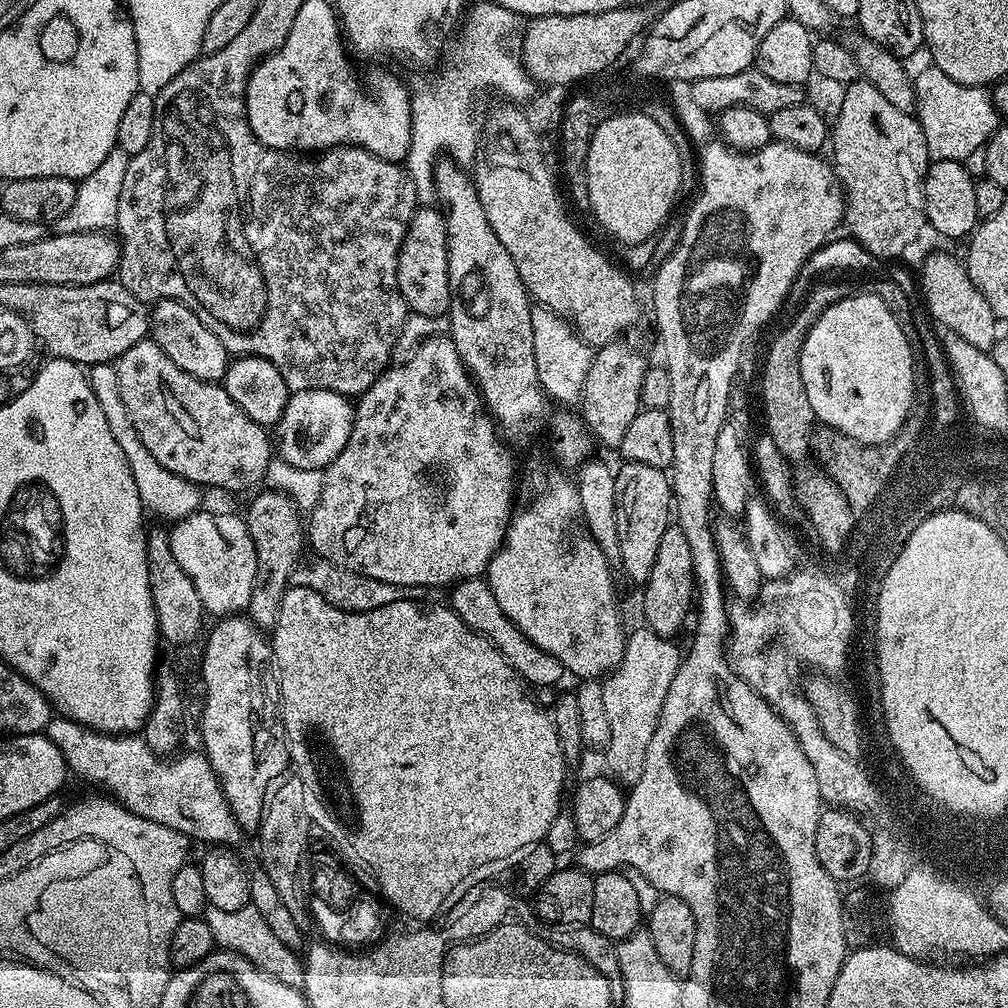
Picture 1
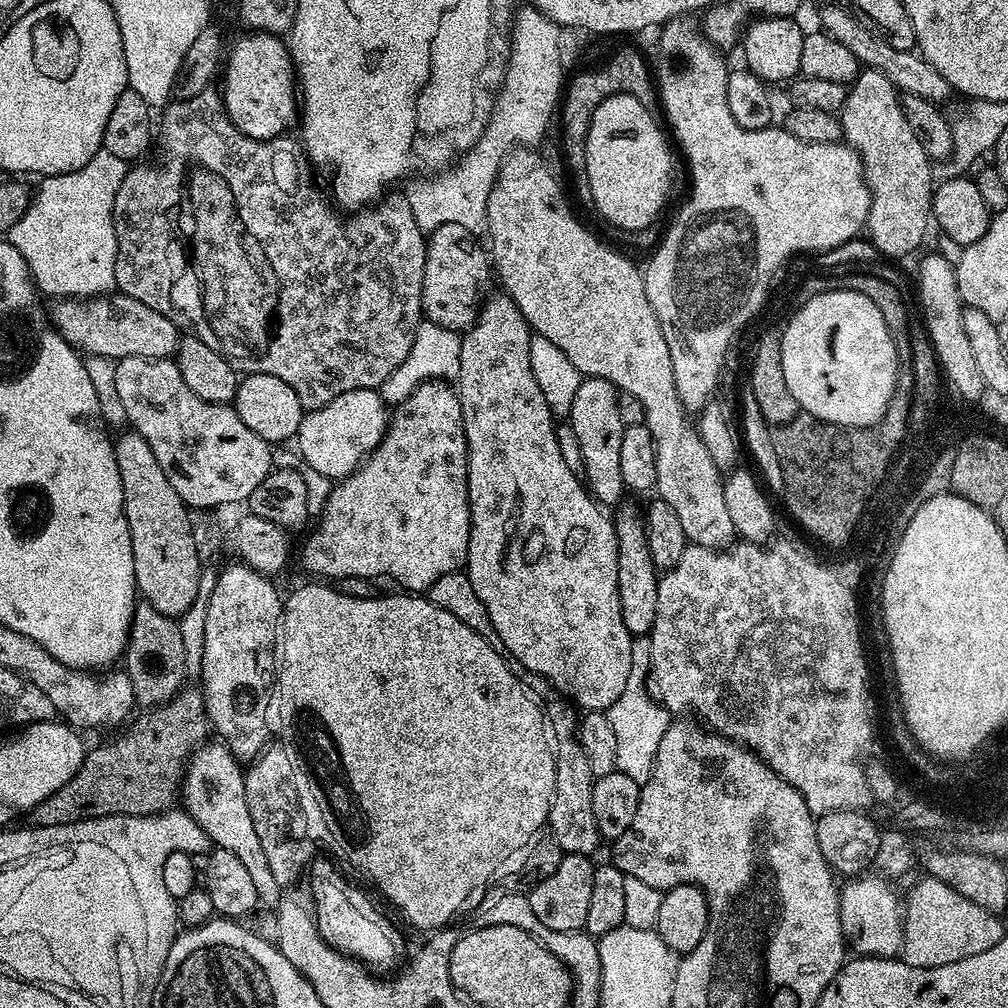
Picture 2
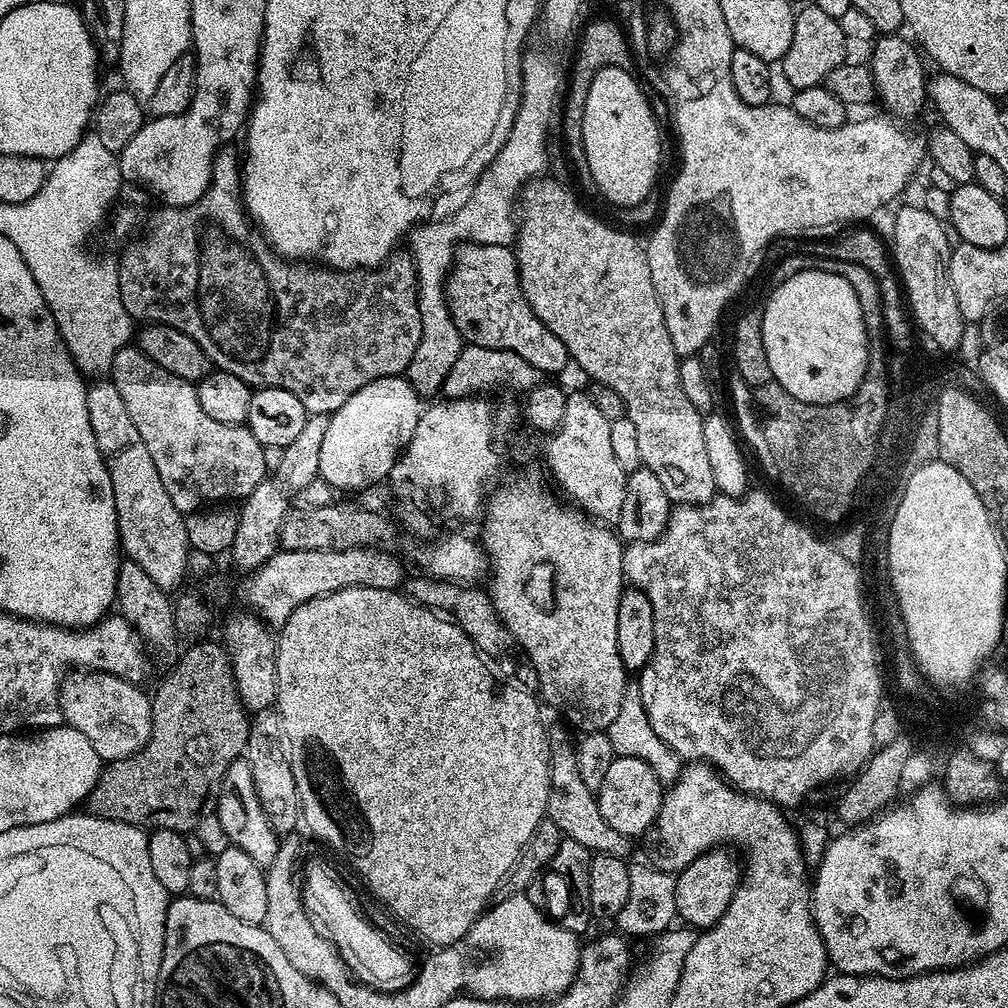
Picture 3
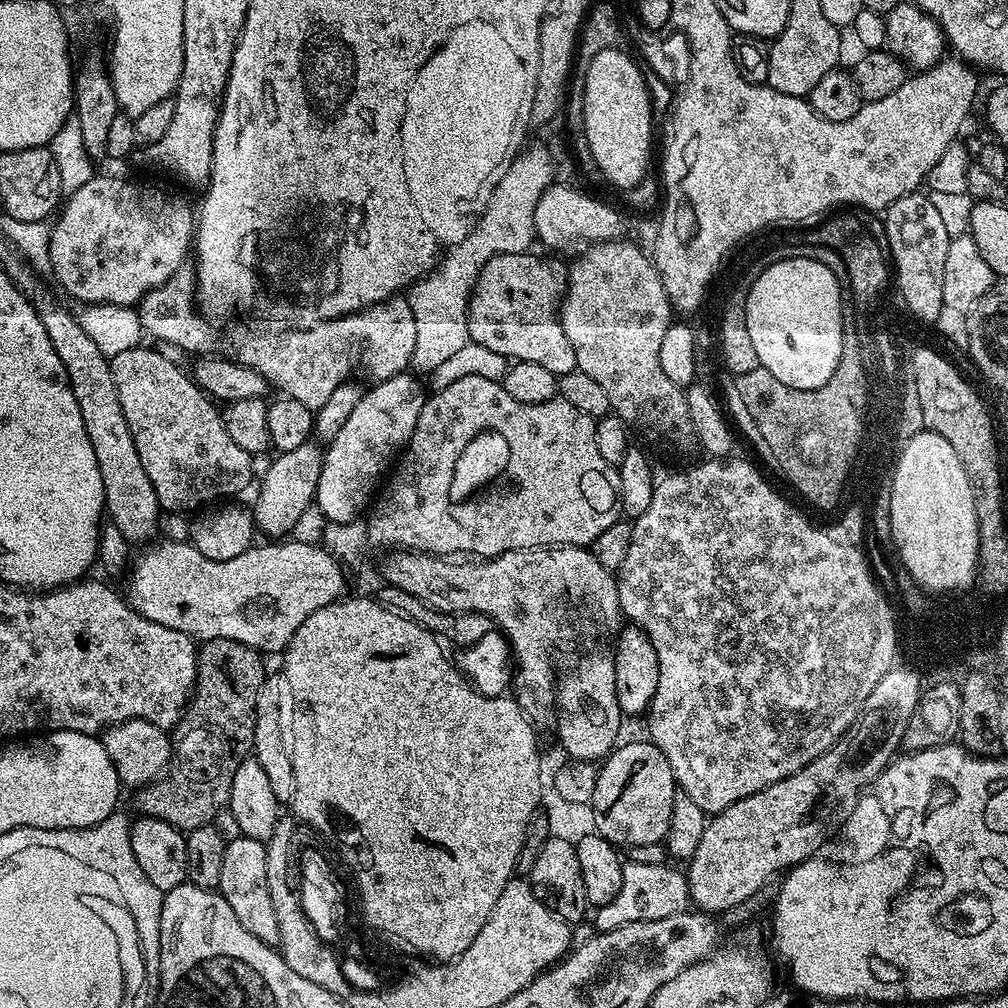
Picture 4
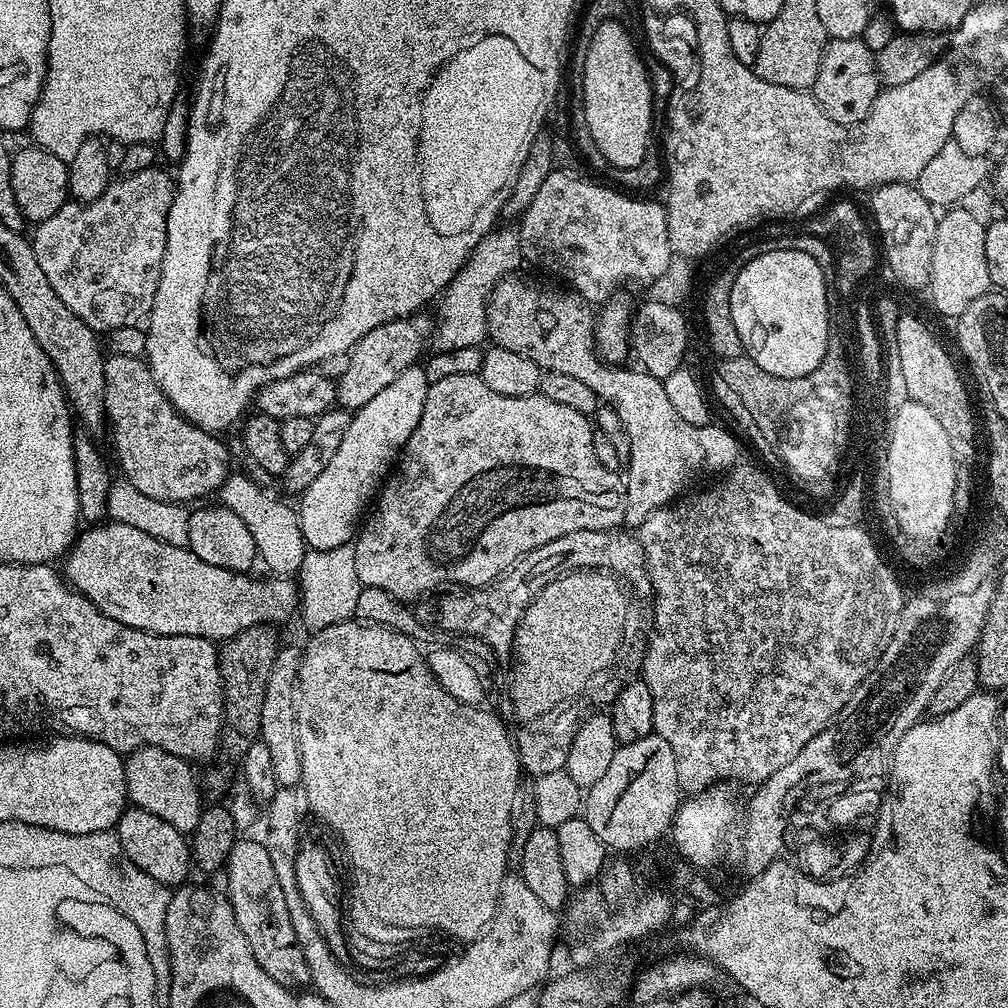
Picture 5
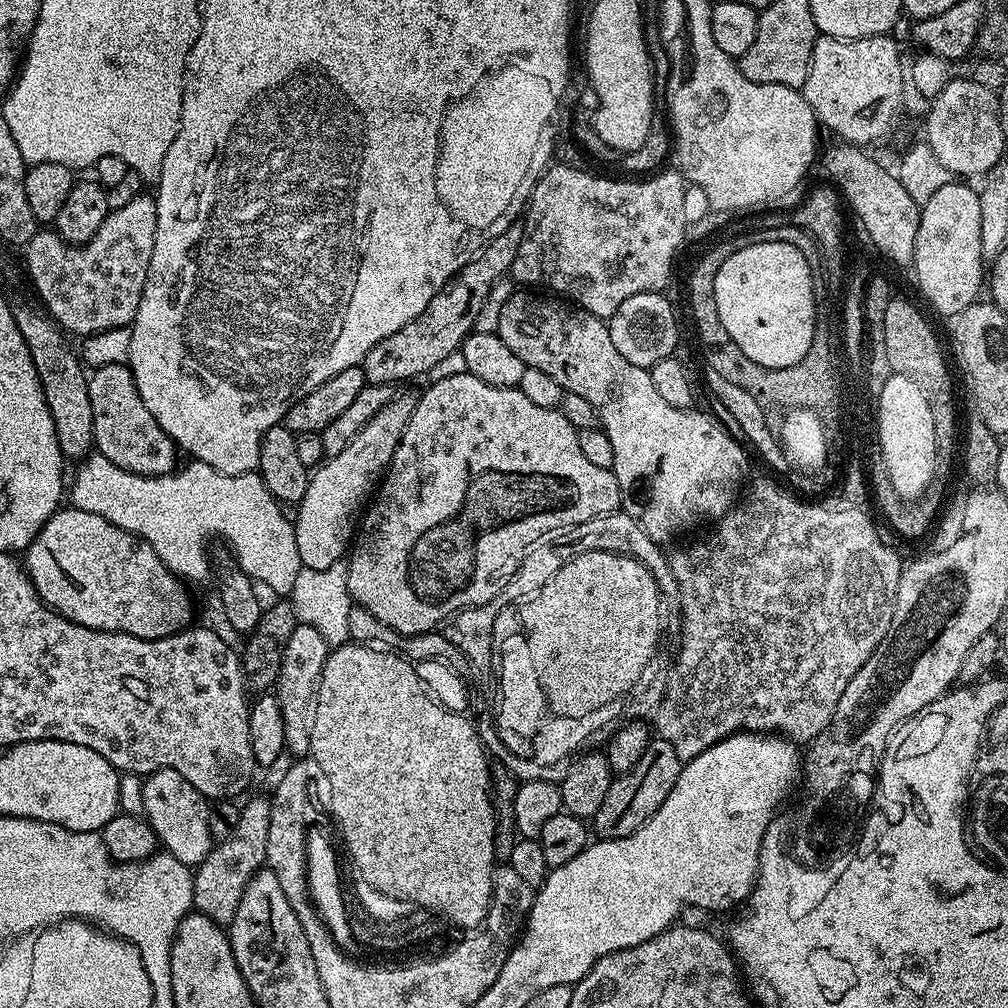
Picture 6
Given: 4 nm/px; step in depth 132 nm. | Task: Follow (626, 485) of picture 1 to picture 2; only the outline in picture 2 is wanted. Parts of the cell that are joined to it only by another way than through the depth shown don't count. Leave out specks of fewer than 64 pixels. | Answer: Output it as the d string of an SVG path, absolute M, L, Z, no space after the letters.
M621 503L614 512L616 537L618 538L618 598L622 622L633 637L648 636L652 630L654 614L658 610L658 582L660 576L651 557L647 534L641 520L642 512L632 504Z

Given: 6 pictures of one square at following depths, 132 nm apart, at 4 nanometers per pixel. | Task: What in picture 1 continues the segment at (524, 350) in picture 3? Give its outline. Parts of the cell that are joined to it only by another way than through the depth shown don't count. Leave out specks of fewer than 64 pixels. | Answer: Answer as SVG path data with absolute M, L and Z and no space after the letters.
M432 206L421 207L408 223L398 258L398 286L409 309L420 315L417 317L447 317L448 307L452 305L452 291L448 285L448 231L443 211Z

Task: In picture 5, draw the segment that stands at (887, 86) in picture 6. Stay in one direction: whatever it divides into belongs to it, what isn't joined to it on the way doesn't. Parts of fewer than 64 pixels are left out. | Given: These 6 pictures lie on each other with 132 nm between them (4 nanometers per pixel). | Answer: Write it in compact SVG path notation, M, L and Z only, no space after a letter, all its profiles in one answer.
M829 39L822 54L822 62L818 66L818 78L810 89L824 113L839 124L854 125L862 122L866 114L870 114L870 106L874 106L874 98L881 90L875 55L862 39Z

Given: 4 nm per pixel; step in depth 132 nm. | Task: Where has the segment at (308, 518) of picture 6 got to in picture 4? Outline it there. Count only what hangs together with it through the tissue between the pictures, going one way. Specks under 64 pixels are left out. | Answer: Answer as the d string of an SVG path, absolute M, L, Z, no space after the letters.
M401 374L373 383L369 387L372 389L361 395L358 406L354 406L350 418L346 418L342 430L338 430L338 438L327 445L314 501L315 507L322 510L325 521L348 524L357 519L360 511L369 507L378 485L389 475L394 461L407 449L426 399L426 388L424 392L415 378L412 374Z

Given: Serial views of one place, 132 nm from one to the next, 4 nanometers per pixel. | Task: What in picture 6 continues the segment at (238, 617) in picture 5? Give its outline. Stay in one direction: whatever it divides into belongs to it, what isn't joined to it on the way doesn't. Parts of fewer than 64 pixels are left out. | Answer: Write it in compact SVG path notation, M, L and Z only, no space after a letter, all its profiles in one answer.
M71 506L57 510L23 553L22 567L44 604L59 616L90 630L121 632L134 638L157 640L183 632L193 623L192 600L184 589L187 588L185 581L166 567L145 540L106 522L106 518L98 514L90 514L90 510Z

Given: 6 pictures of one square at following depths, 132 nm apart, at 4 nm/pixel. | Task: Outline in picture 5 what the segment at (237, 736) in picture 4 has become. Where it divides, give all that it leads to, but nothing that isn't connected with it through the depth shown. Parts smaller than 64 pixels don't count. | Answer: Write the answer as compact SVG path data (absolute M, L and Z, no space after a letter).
M259 624L242 630L219 645L220 673L224 687L224 722L220 725L219 755L228 760L243 761L246 750L260 740L262 726L262 698L266 698L266 682L274 658L282 647L271 624Z

